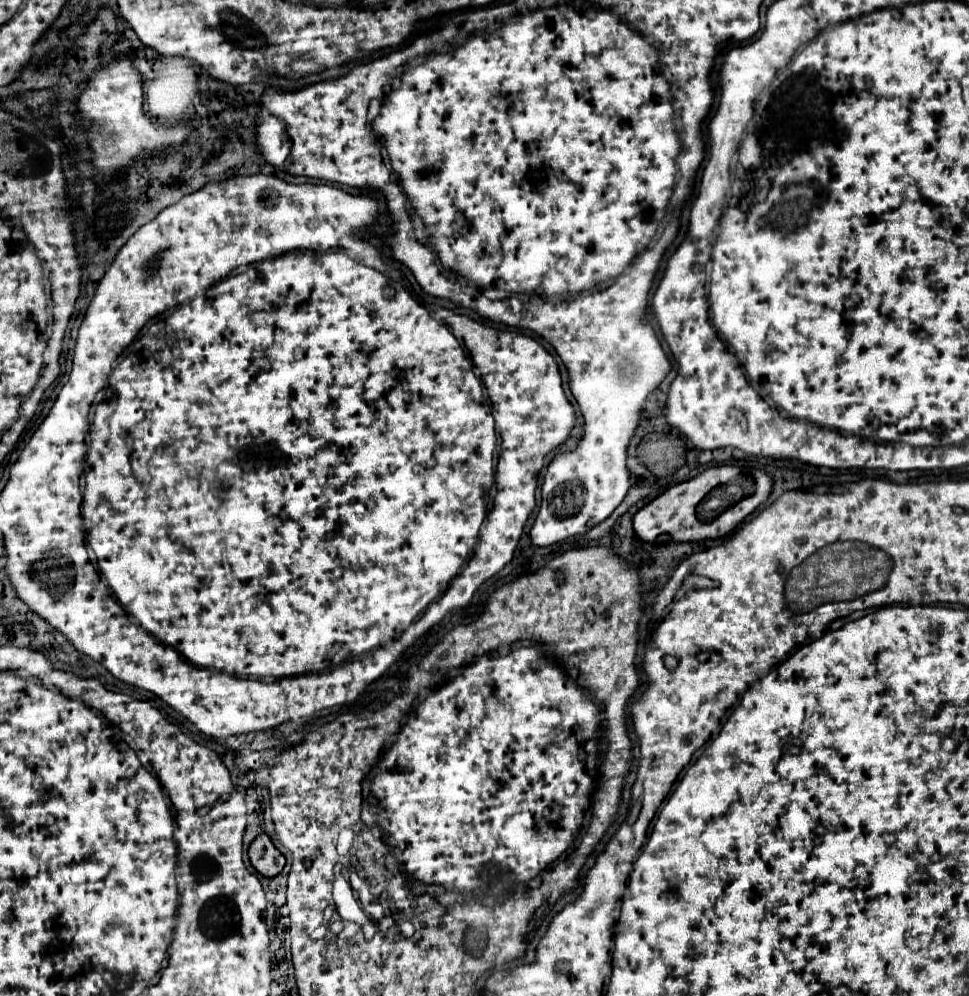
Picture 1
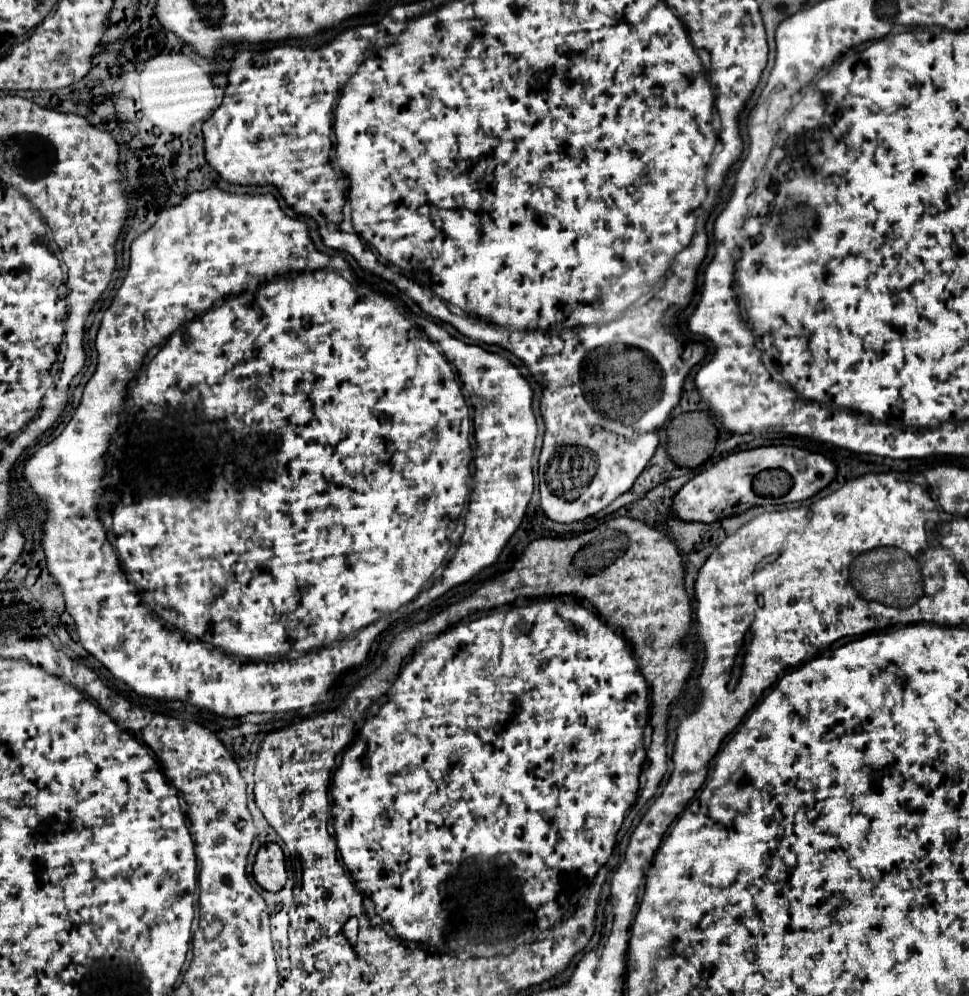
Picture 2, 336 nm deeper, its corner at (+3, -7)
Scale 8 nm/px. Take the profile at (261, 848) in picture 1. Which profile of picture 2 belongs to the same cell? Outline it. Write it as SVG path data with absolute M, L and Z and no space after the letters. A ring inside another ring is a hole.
M264 844L254 862L254 880L268 892L278 892L286 884L284 854L278 844Z

